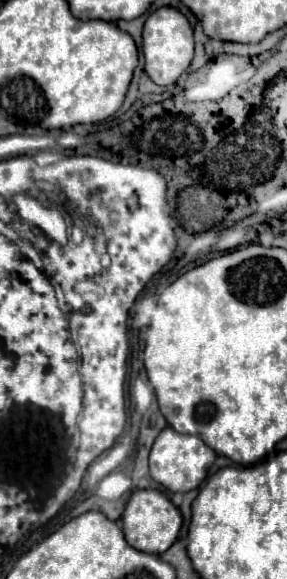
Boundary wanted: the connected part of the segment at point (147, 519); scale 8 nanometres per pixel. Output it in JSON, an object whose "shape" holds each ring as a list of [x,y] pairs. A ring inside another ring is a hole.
{"shape":[[[138,489],[132,493],[124,515],[122,515],[122,529],[126,535],[126,541],[136,547],[138,551],[146,553],[164,553],[172,543],[178,539],[182,527],[182,515],[172,505],[172,501],[166,497],[166,493],[156,489]]]}

